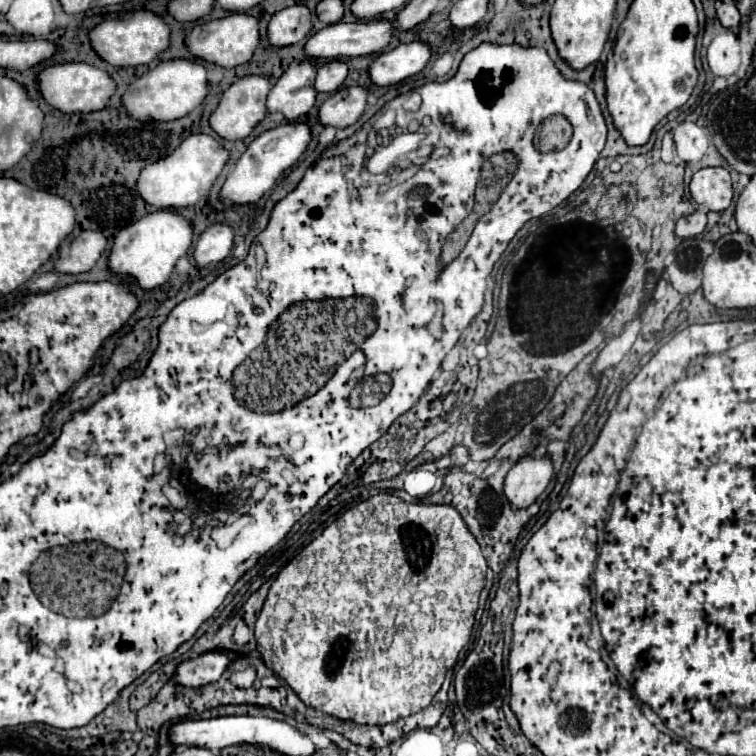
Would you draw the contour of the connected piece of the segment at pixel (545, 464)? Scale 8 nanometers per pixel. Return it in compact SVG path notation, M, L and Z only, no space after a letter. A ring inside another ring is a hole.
M524 457L504 479L504 495L516 509L530 507L546 489L552 477L552 465L546 457Z

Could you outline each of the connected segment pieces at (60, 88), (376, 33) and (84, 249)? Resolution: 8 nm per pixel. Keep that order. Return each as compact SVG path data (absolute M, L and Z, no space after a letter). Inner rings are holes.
M56 63L50 67L44 67L36 75L36 89L42 95L42 99L52 105L54 109L62 113L90 113L104 109L110 95L116 89L116 83L110 79L110 75L94 65L88 63Z
M334 23L316 31L304 45L312 59L344 59L382 51L392 41L392 23Z
M82 231L72 239L66 255L54 261L54 271L58 273L86 273L94 267L106 247L106 237L98 231Z

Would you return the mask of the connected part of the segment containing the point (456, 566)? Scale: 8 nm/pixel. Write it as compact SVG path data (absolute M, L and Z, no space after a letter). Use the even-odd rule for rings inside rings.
M378 493L358 503L356 507L348 509L342 517L330 523L310 545L302 549L302 553L298 553L278 573L276 581L270 585L262 613L256 621L256 629L254 629L256 649L262 661L266 663L266 667L272 669L276 675L280 675L308 707L316 711L324 711L328 715L336 715L336 719L344 719L360 725L394 723L430 705L432 697L440 691L448 669L454 667L458 653L468 645L472 635L472 625L474 625L474 613L478 609L478 597L480 597L480 591L484 589L486 569L488 565L476 537L472 535L472 531L468 531L468 525L464 523L464 519L460 519L460 513L452 505L408 503L396 495Z

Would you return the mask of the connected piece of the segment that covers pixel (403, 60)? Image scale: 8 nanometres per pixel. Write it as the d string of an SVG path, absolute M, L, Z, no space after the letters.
M412 41L394 47L392 51L382 53L370 67L370 81L378 87L388 87L412 77L424 69L430 59L430 49L426 43Z

